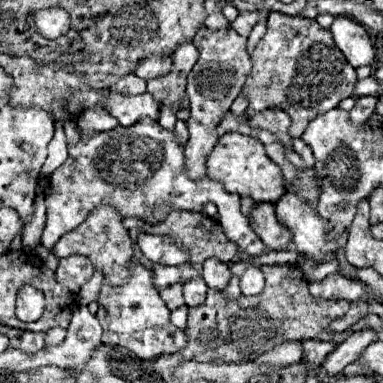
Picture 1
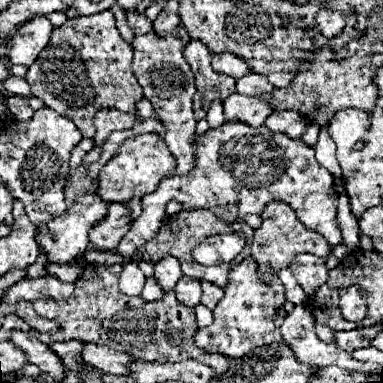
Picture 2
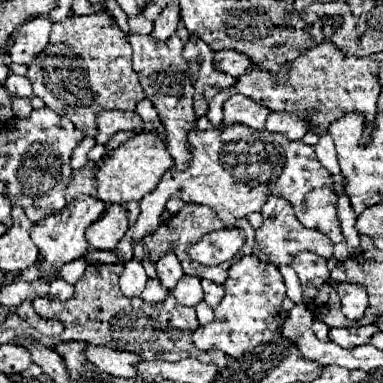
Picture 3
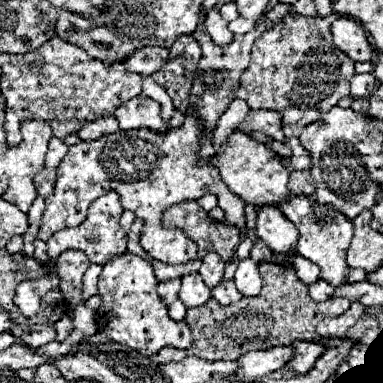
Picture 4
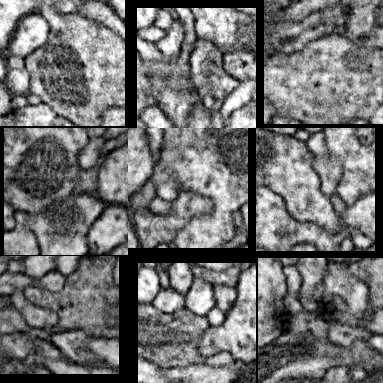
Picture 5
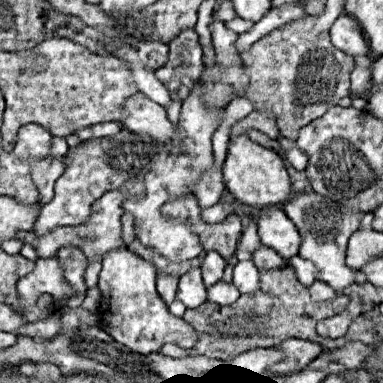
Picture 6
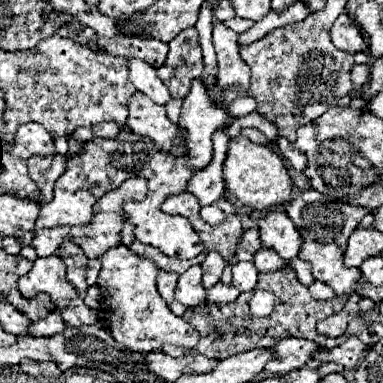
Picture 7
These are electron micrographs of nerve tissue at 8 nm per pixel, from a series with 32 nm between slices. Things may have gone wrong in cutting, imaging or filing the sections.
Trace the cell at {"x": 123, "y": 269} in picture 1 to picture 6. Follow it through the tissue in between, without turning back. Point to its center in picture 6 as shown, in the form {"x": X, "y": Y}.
{"x": 103, "y": 233}

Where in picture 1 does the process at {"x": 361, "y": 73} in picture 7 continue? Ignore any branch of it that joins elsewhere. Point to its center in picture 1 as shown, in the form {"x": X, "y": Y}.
{"x": 370, "y": 87}

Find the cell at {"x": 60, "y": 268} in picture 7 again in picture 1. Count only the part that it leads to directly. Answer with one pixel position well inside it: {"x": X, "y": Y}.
{"x": 30, "y": 304}

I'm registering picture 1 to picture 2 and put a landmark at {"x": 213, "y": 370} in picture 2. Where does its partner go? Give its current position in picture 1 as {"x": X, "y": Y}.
{"x": 169, "y": 370}

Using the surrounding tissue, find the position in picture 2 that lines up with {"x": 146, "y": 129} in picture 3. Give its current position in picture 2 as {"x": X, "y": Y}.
{"x": 146, "y": 129}

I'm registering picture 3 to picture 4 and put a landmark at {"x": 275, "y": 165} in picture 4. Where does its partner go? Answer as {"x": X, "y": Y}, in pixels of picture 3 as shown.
{"x": 107, "y": 165}

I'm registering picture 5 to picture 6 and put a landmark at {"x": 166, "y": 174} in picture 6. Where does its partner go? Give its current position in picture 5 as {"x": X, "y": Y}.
{"x": 208, "y": 166}

